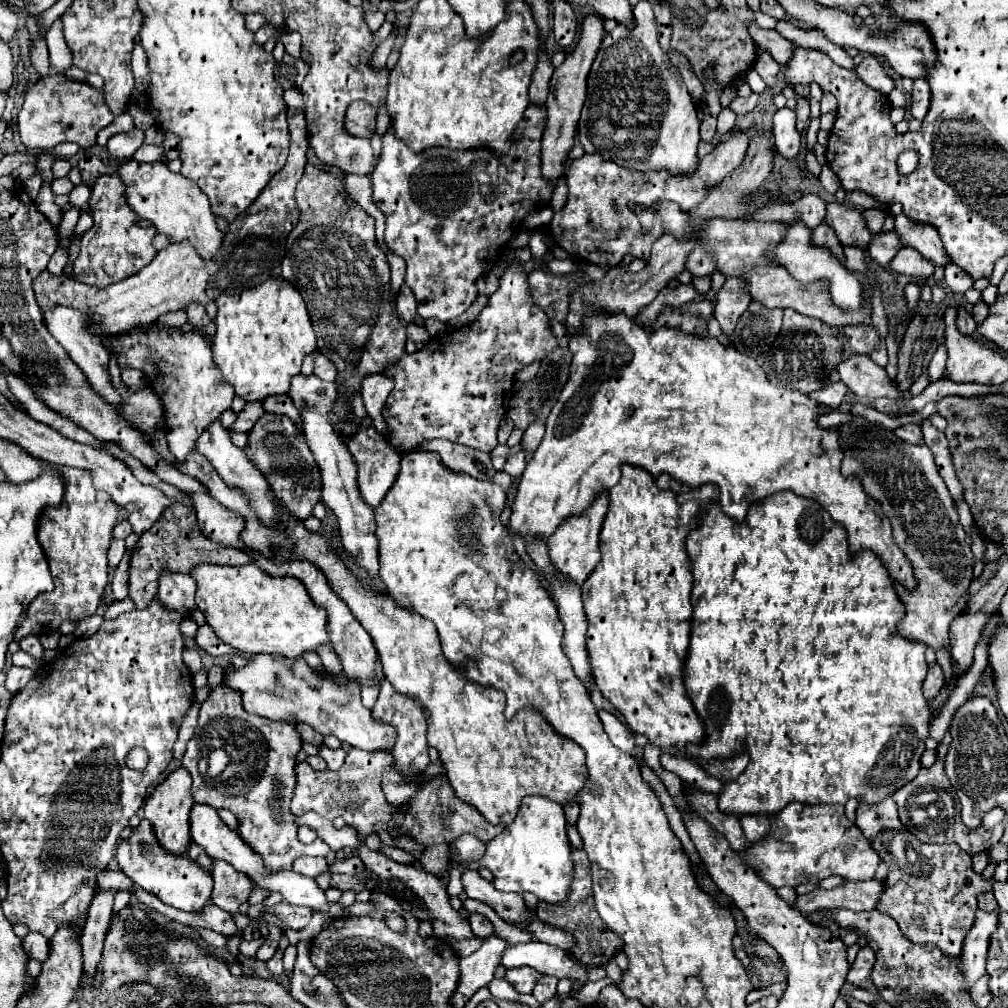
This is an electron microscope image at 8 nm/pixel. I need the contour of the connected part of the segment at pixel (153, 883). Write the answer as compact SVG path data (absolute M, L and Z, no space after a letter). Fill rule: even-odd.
M142 820L140 826L132 830L128 840L120 842L116 860L120 872L124 872L146 892L158 896L168 906L184 912L198 912L210 902L212 876L208 872L202 872L202 868L198 868L188 856L170 856L168 852L164 852L164 848L158 848L158 840L154 840L154 830L150 828L148 820Z

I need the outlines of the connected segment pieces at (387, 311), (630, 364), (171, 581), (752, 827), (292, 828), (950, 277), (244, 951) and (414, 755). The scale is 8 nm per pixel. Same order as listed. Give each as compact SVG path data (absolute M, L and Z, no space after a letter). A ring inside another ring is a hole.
M306 162L306 170L296 186L296 202L300 206L300 220L286 242L282 278L294 284L294 288L302 294L314 324L318 350L328 356L338 370L338 378L334 382L338 390L336 400L344 400L344 404L350 406L352 398L362 390L364 376L382 374L388 366L402 358L406 346L406 326L398 322L390 302L390 266L386 254L378 248L374 218L360 210L360 206L348 196L344 180L312 162Z
M600 312L588 316L582 332L570 338L570 350L574 354L570 380L554 404L550 420L546 422L546 434L520 478L508 532L518 534L524 542L530 538L548 540L564 520L586 512L596 498L616 486L620 480L620 466L628 462L646 468L654 478L668 474L692 488L708 482L718 484L722 512L736 522L746 518L750 504L770 494L782 490L798 492L798 496L816 500L834 522L846 528L852 556L870 550L880 558L894 582L906 590L918 586L912 562L906 560L896 546L890 520L884 516L880 504L864 492L858 478L846 478L840 472L844 450L838 442L838 428L818 426L824 404L808 394L776 388L768 382L754 358L732 346L724 348L716 338L708 336L706 340L696 340L694 336L686 336L672 328L648 332L646 328L636 326L626 314L606 316Z
M162 572L158 578L158 592L160 600L166 608L180 612L182 616L190 616L190 612L196 610L194 604L194 592L196 584L190 578L190 574L174 574L174 572Z
M742 816L740 818L746 838L750 842L760 842L770 832L770 818L768 816Z
M212 690L206 702L200 706L198 726L194 736L188 742L182 766L192 776L192 798L194 802L210 804L212 808L226 808L238 818L240 838L262 858L268 872L290 870L292 862L300 856L326 856L330 852L328 844L316 838L312 844L302 844L298 840L296 816L290 812L290 802L296 786L296 754L302 748L302 738L296 728L296 722L288 720L270 720L258 714L250 714L242 706L242 698L234 690ZM224 752L228 762L220 772L210 770L210 754Z
M948 264L946 266L946 280L944 280L944 284L956 294L964 294L968 288L972 288L974 280L966 272L962 272L962 268L958 268L956 264Z
M263 937L258 939L253 938L250 941L242 939L239 945L239 951L242 955L246 957L253 957L256 955L258 949L263 945L263 943Z
M382 680L380 696L372 710L374 710L374 716L378 716L380 720L386 720L388 724L394 724L394 728L398 728L398 744L394 746L392 756L394 756L394 766L400 772L400 776L408 776L412 772L424 772L426 766L430 764L430 758L428 758L428 742L426 742L428 724L426 724L426 716L424 716L420 704L416 704L408 696L402 696L400 692L396 692L388 680Z

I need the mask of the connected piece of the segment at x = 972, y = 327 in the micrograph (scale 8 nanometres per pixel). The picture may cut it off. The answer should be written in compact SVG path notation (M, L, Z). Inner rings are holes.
M958 310L958 320L956 320L956 326L958 326L958 330L964 334L964 336L974 336L976 334L976 322L972 320L972 318L962 318L964 316L964 310Z

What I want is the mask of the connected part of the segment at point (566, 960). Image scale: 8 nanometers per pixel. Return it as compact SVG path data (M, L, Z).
M526 942L510 946L508 952L504 952L500 964L504 968L530 966L542 974L556 974L558 978L576 978L580 982L586 982L586 968L572 962L566 950L558 950L544 942Z

